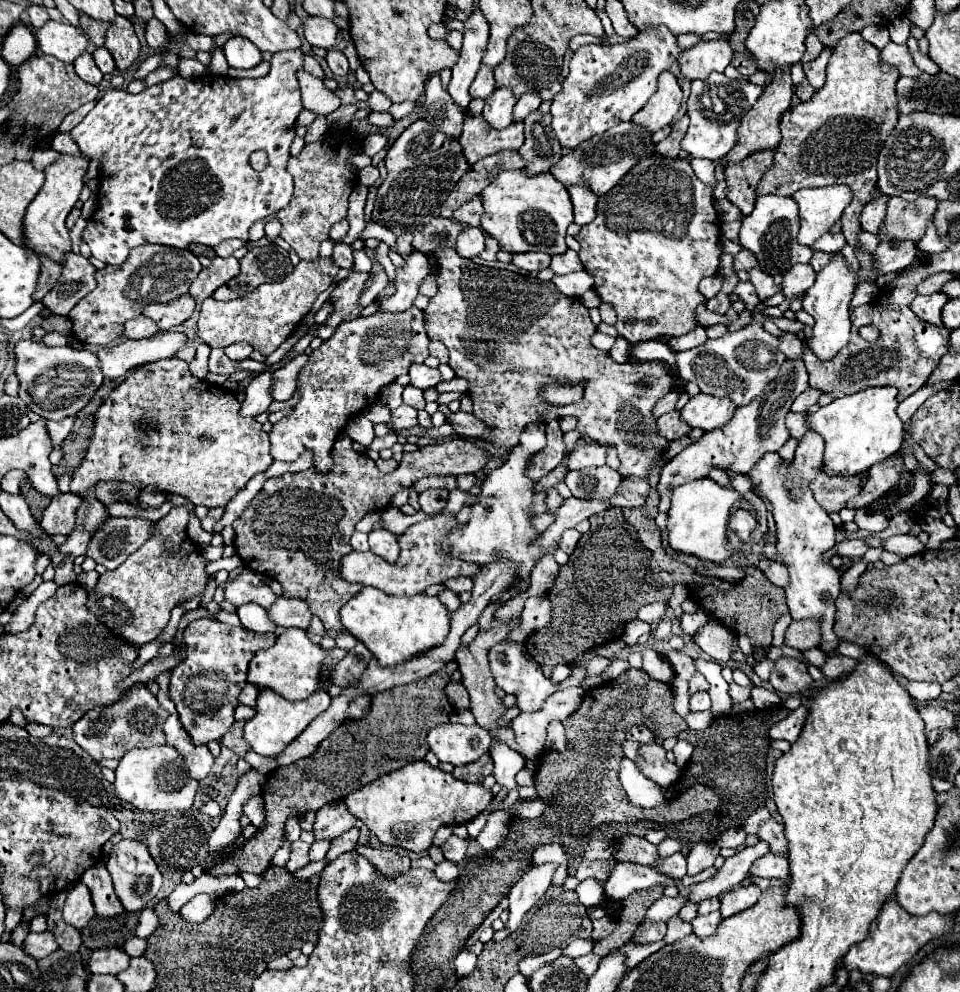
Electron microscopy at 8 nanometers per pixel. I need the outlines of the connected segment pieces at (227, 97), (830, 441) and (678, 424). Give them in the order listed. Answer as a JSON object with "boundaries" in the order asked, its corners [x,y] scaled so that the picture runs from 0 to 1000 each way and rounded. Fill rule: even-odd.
{"boundaries":[[[[299,50],[284,54],[282,60],[282,71],[274,79],[239,79],[239,77],[224,77],[224,75],[214,75],[207,79],[189,79],[180,77],[172,81],[170,85],[161,85],[145,95],[132,95],[128,91],[114,91],[109,97],[99,105],[99,109],[89,117],[89,121],[74,131],[76,141],[80,147],[86,151],[86,155],[95,161],[101,161],[105,165],[103,173],[103,192],[101,192],[101,210],[91,222],[91,228],[86,232],[86,244],[95,250],[97,260],[105,262],[107,266],[128,266],[134,252],[147,246],[170,246],[170,248],[180,248],[180,250],[195,250],[197,246],[214,246],[214,248],[226,248],[232,242],[239,240],[249,240],[249,242],[259,242],[259,230],[286,214],[291,214],[295,208],[299,208],[299,202],[303,202],[303,192],[305,192],[305,179],[299,175],[299,159],[301,159],[301,147],[307,139],[307,123],[311,113],[316,111],[314,99],[311,99],[311,83],[307,83],[307,71],[316,67],[316,52],[314,50]],[[274,149],[278,153],[280,165],[274,173],[266,173],[259,167],[259,155],[264,151]]],[[[903,391],[893,397],[868,403],[859,411],[841,417],[843,433],[859,444],[857,476],[861,480],[891,480],[911,466],[930,460],[941,448],[941,425],[934,419],[934,393],[930,391]]],[[[697,415],[684,421],[684,438],[695,444],[705,444],[714,438],[718,438],[718,429],[707,423],[707,415]]]]}

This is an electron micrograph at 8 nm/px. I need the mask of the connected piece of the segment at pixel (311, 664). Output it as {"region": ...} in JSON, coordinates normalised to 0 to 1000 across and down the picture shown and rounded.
{"region":[[[301,633],[293,641],[289,641],[289,647],[282,653],[270,655],[266,659],[266,663],[259,667],[257,688],[268,692],[270,696],[280,694],[299,706],[318,706],[332,694],[332,677],[336,663],[339,655],[326,649],[320,643],[318,635]]]}

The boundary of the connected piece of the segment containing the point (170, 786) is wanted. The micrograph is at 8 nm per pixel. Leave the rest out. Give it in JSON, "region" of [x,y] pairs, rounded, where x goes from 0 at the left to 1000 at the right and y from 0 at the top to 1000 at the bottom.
{"region":[[[159,752],[134,756],[120,774],[118,802],[136,808],[145,817],[166,819],[166,817],[197,817],[201,802],[207,796],[207,788],[199,782],[191,782],[191,770],[186,758],[178,752]]]}

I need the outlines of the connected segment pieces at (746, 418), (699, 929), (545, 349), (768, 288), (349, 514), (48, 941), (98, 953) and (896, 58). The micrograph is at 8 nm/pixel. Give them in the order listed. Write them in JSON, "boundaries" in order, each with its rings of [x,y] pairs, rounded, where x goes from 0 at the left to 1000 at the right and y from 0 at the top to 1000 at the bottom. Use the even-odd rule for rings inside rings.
{"boundaries":[[[[818,363],[807,385],[801,385],[803,393],[797,395],[797,401],[786,401],[786,405],[782,405],[780,409],[768,411],[764,423],[753,433],[734,435],[728,444],[724,444],[701,464],[697,464],[691,470],[684,488],[684,496],[689,500],[686,516],[695,516],[695,510],[699,508],[699,496],[697,496],[699,492],[734,482],[739,480],[741,472],[751,472],[755,476],[761,474],[766,478],[778,478],[797,456],[809,456],[822,444],[822,433],[818,431],[818,419],[822,415],[822,409],[834,395],[843,391],[841,383],[843,381],[836,363]]],[[[745,919],[745,921],[736,921],[736,923],[726,923],[726,925],[720,929],[720,933],[722,933],[722,942],[728,944],[728,946],[736,946],[736,944],[741,944],[741,942],[745,940],[745,935],[747,935],[749,929],[751,929],[749,919]]],[[[455,252],[453,260],[457,264],[457,294],[443,310],[443,331],[447,343],[457,343],[466,349],[470,357],[468,369],[474,373],[474,379],[480,379],[489,385],[493,419],[511,431],[509,438],[497,442],[522,452],[532,452],[541,444],[541,435],[551,425],[566,427],[566,417],[568,425],[584,419],[597,419],[603,425],[601,433],[605,438],[614,440],[624,450],[639,450],[643,454],[647,462],[647,480],[674,482],[682,470],[682,464],[686,464],[689,454],[695,450],[695,444],[689,442],[678,446],[678,440],[682,440],[682,423],[678,421],[678,411],[701,391],[701,379],[691,369],[691,365],[655,363],[651,367],[643,367],[632,355],[622,353],[616,347],[616,337],[622,331],[614,321],[614,313],[601,300],[584,296],[576,284],[564,284],[555,278],[499,268],[493,262],[480,260],[474,252]],[[572,385],[609,385],[607,401],[593,409],[568,407],[561,403],[561,391]]],[[[786,270],[786,272],[782,274],[782,282],[780,282],[780,284],[786,288],[786,296],[789,296],[791,304],[797,304],[799,300],[803,300],[803,298],[811,292],[809,286],[805,284],[805,280],[799,278],[799,276],[793,276],[791,270]]],[[[355,438],[347,450],[349,470],[345,476],[330,478],[326,474],[318,474],[318,476],[309,476],[309,478],[295,478],[291,482],[282,482],[276,486],[272,496],[266,500],[266,506],[261,506],[261,510],[257,510],[253,522],[247,522],[243,526],[245,556],[253,565],[253,571],[257,571],[259,575],[264,575],[268,579],[289,585],[295,593],[297,603],[320,605],[324,617],[336,625],[341,635],[345,635],[345,633],[355,635],[357,631],[353,627],[353,615],[361,605],[366,605],[376,595],[376,591],[357,587],[357,583],[353,583],[353,575],[351,575],[353,563],[357,563],[357,558],[366,556],[364,542],[370,536],[370,528],[382,516],[399,516],[407,508],[407,502],[418,492],[428,492],[441,480],[493,478],[497,474],[503,474],[509,464],[511,464],[511,458],[499,454],[491,444],[482,444],[482,442],[461,444],[461,446],[455,444],[455,446],[445,448],[439,454],[422,456],[414,474],[399,478],[393,474],[391,466],[384,464],[380,458],[368,456],[366,442],[361,438]]],[[[49,938],[43,940],[43,942],[30,940],[28,946],[26,946],[26,950],[24,950],[24,958],[26,958],[32,966],[36,966],[36,968],[51,964],[57,956],[59,956],[59,954],[57,954],[57,946],[53,946],[53,940],[49,940]]],[[[126,956],[97,958],[93,964],[95,982],[122,982],[134,974],[134,964]]],[[[926,42],[926,44],[918,50],[916,58],[918,58],[920,63],[932,67],[939,77],[953,77],[953,75],[959,75],[959,71],[953,67],[953,63],[951,63],[951,58],[949,58],[949,54],[947,54],[947,48],[945,48],[943,44],[936,46],[936,44]]]]}

